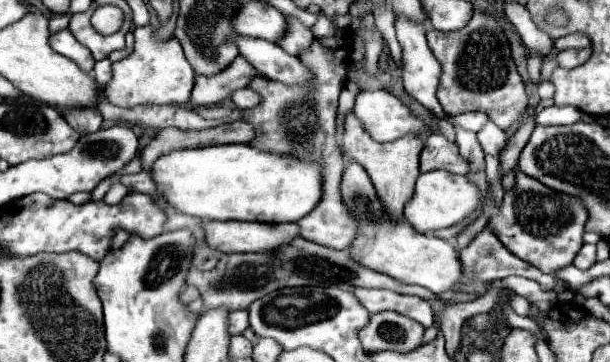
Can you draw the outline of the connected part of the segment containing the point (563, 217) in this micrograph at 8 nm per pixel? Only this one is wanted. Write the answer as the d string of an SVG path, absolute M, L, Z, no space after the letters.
M518 169L514 175L516 183L504 193L500 207L496 207L496 213L488 223L488 229L510 253L538 267L542 273L554 275L558 269L572 265L576 253L580 251L588 211L578 197L554 191Z

